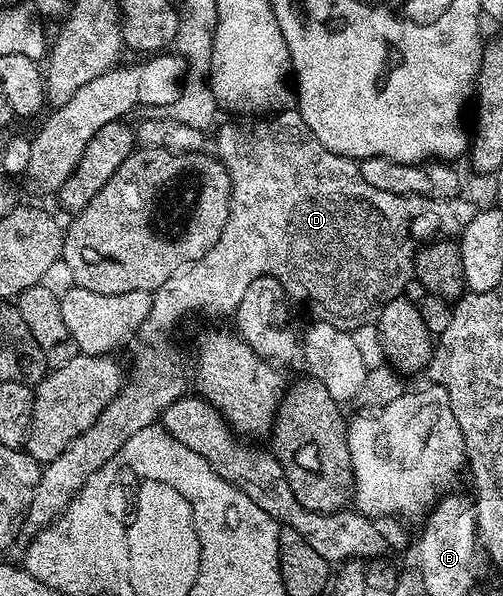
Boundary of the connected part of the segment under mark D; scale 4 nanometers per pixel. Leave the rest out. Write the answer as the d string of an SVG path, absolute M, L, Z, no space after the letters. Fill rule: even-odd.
M298 109L280 110L274 117L267 116L262 120L231 121L235 122L218 127L220 130L214 147L231 181L231 203L225 228L217 244L213 244L213 248L209 248L201 260L189 262L173 272L173 276L169 276L169 280L165 280L165 284L152 293L149 316L143 322L142 333L155 338L156 346L140 360L135 375L132 378L130 375L129 381L107 405L105 412L97 416L94 424L81 432L81 436L77 436L77 440L73 440L73 444L69 444L69 448L57 456L57 460L46 463L40 469L33 500L21 527L24 535L38 535L44 526L50 526L77 497L89 476L111 460L121 450L121 444L129 440L129 436L142 434L147 426L156 425L162 419L165 408L184 397L186 390L183 389L189 386L188 375L187 378L183 375L182 364L171 358L171 350L166 346L167 333L182 318L190 314L234 315L241 304L241 296L245 296L245 288L264 274L276 278L292 299L304 302L318 321L348 332L371 326L378 322L381 308L385 308L389 300L400 297L405 284L413 280L415 252L420 245L440 236L462 234L465 228L469 228L469 220L473 220L477 212L477 206L466 202L463 196L419 198L416 194L394 194L373 188L373 184L368 184L365 176L361 176L358 161L329 152L329 148L325 148L325 144L311 134Z

